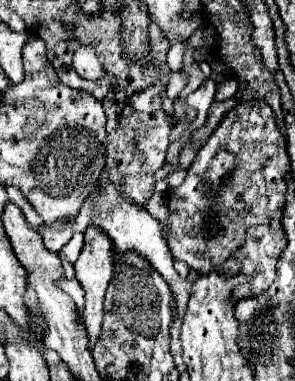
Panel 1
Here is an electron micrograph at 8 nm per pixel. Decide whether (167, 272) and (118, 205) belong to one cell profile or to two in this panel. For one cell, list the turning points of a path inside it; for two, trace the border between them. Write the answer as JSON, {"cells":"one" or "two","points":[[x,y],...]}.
{"cells":"one","points":[[144,239]]}

